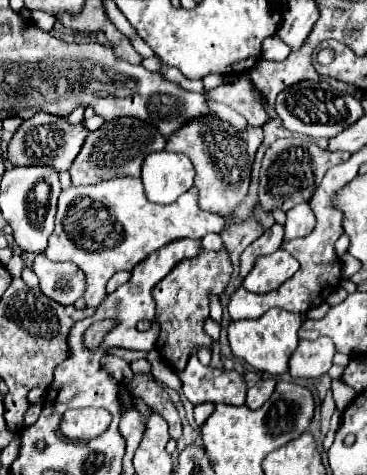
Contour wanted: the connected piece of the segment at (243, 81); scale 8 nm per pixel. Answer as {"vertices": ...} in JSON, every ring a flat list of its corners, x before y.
{"vertices":[[243,73,235,81,221,85,209,93,213,99,229,105,239,115,243,115,249,125,265,125,269,121,269,115,261,105,261,95,253,87,249,73]]}

